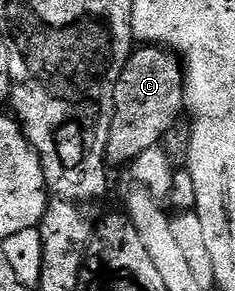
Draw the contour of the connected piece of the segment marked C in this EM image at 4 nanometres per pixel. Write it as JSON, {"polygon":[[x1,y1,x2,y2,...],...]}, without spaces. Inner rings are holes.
{"polygon":[[138,46,116,82,114,117,106,159,111,165,133,162,144,150,161,145,164,134,180,119,186,102,184,65,173,52,161,46]]}

